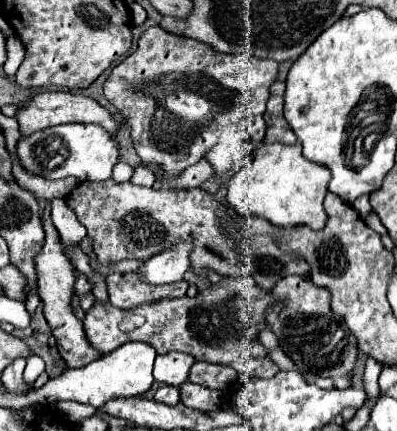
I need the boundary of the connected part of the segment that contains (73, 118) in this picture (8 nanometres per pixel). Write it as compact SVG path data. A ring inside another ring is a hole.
M43 91L37 93L35 97L31 97L25 105L19 105L17 111L17 121L19 121L19 131L23 137L53 127L53 125L63 125L63 123L99 123L103 125L109 133L117 133L119 127L115 123L115 119L111 117L111 113L101 107L95 99L85 97L85 95L73 95L73 93L65 93L65 91Z

